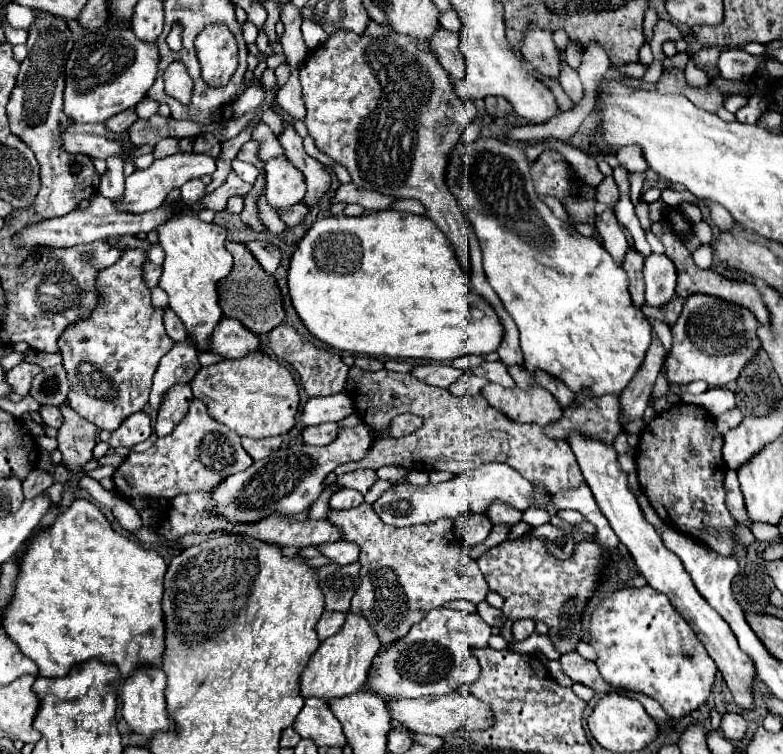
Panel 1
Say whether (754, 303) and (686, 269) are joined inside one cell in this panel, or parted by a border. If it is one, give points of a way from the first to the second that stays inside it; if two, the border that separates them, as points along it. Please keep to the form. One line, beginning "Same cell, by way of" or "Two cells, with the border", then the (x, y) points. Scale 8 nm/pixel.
Same cell, by way of (721, 289)

